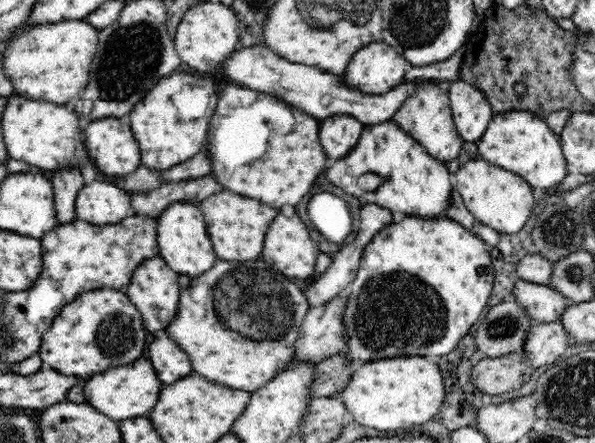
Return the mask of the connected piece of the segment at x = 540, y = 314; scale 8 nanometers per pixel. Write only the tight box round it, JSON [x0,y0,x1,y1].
[512,278,571,323]

